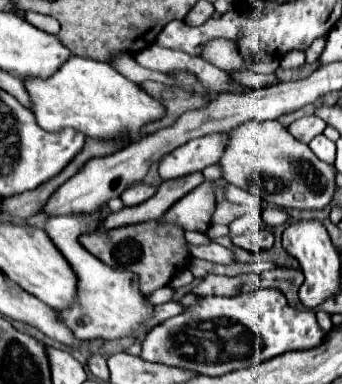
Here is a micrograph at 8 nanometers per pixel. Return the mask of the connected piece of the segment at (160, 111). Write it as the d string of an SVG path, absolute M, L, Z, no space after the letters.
M70 56L62 68L46 78L28 78L24 80L26 90L34 102L34 116L38 124L48 132L60 132L64 128L74 128L82 132L86 138L108 140L108 142L128 142L134 144L146 138L144 126L166 116L166 108L160 100L142 90L136 82L130 82L122 74L118 74L106 62L98 62L92 58Z

